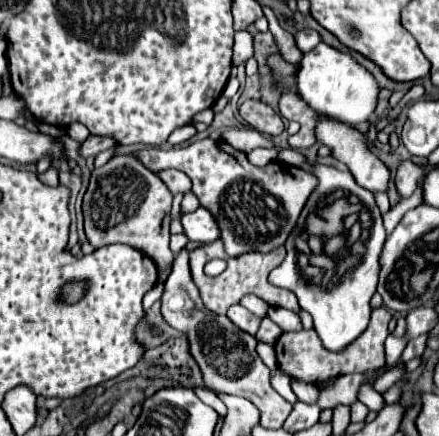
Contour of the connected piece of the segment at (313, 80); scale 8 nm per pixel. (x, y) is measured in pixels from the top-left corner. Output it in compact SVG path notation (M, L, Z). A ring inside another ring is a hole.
M320 42L312 52L304 54L300 60L296 88L312 108L318 108L318 112L324 112L326 116L338 118L346 124L366 122L374 112L378 98L376 80L358 62L354 62L352 56L334 50L324 42Z

